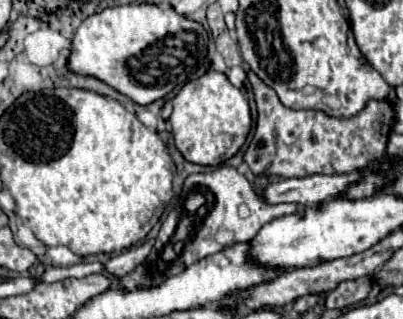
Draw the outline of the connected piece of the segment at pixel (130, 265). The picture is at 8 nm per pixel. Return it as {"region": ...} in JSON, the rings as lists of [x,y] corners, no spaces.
{"region":[[[148,241],[148,243],[140,245],[140,247],[134,247],[134,249],[130,249],[130,251],[124,251],[124,253],[120,253],[120,255],[108,259],[108,261],[104,263],[104,271],[106,271],[108,275],[112,275],[112,277],[124,277],[126,273],[130,273],[136,265],[140,265],[140,263],[148,257],[148,253],[150,253],[150,249],[152,249],[152,243],[154,243],[154,241]]]}

